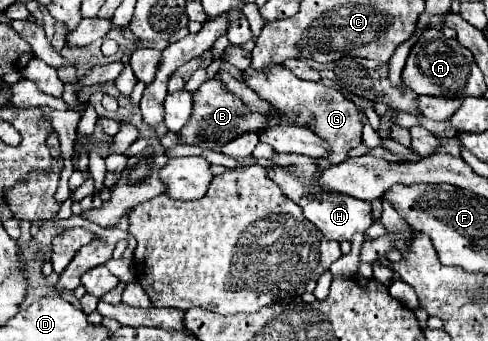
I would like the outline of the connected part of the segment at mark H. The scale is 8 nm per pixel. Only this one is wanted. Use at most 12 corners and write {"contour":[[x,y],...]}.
{"contour":[[275,152],[267,176],[329,240],[373,224],[371,204],[317,188],[315,158]]}

